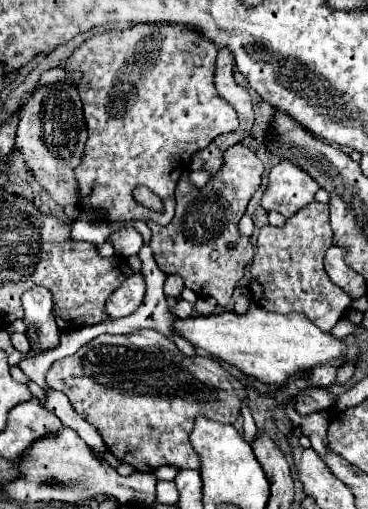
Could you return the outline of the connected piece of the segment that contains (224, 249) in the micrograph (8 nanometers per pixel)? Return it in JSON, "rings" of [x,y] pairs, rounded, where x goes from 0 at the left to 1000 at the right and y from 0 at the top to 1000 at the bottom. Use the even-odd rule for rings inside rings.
{"rings":[[[641,283],[614,295],[609,326],[587,350],[576,350],[554,369],[522,369],[511,338],[500,338],[478,365],[478,420],[457,444],[402,436],[413,452],[408,487],[418,511],[446,538],[489,538],[500,562],[527,570],[538,585],[587,585],[592,601],[614,605],[647,550],[663,542],[668,519],[690,503],[679,468],[663,468],[647,452],[647,436],[685,381],[707,369],[712,318],[668,287]],[[641,479],[641,487],[625,487]]]}

